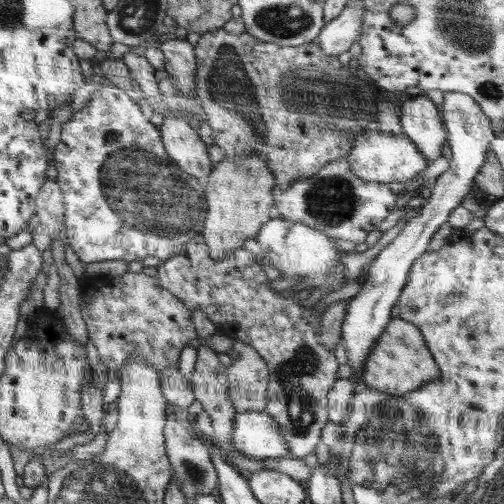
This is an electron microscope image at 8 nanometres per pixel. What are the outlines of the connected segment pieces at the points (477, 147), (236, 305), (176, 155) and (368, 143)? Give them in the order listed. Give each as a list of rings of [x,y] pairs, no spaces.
[[[454,91],[443,94],[441,117],[447,132],[446,152],[449,155],[450,168],[440,174],[436,183],[431,186],[431,195],[424,200],[417,214],[371,262],[368,278],[361,286],[360,292],[347,305],[341,339],[348,358],[347,364],[354,368],[350,377],[354,380],[356,393],[365,388],[362,376],[366,356],[369,356],[370,350],[374,348],[374,342],[378,342],[380,334],[393,318],[390,315],[392,308],[399,300],[411,266],[428,250],[432,236],[448,220],[450,213],[461,206],[464,196],[470,192],[475,182],[476,173],[484,165],[490,141],[496,136],[489,118],[482,112],[478,102],[468,94]]]
[[[204,235],[198,236],[186,242],[182,252],[166,259],[157,266],[157,275],[160,285],[169,290],[178,298],[186,308],[194,313],[196,309],[202,309],[206,317],[218,330],[236,341],[246,343],[266,361],[269,370],[267,384],[268,402],[266,414],[277,422],[282,438],[288,444],[290,457],[303,459],[308,454],[315,452],[316,444],[320,441],[322,427],[328,423],[328,391],[332,383],[337,379],[338,362],[334,350],[326,350],[316,340],[316,329],[322,319],[322,313],[313,312],[314,306],[300,305],[302,300],[292,296],[291,292],[281,293],[270,286],[269,279],[262,270],[256,257],[243,247],[238,247],[224,259],[216,261],[210,257],[210,251],[204,242]]]
[[[164,116],[159,129],[167,156],[182,171],[205,181],[213,169],[208,153],[210,146],[200,140],[185,116]]]
[[[375,128],[358,133],[347,155],[347,162],[354,176],[366,182],[405,182],[426,169],[427,161],[418,153],[414,142],[408,136],[391,135]]]

